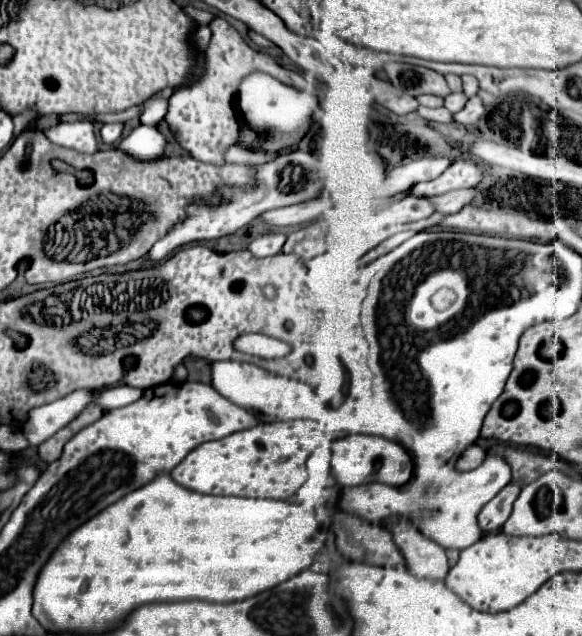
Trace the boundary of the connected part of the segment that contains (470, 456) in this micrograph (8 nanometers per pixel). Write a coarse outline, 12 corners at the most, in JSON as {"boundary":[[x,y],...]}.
{"boundary":[[470,445],[458,459],[460,471],[478,467],[486,453]]}

